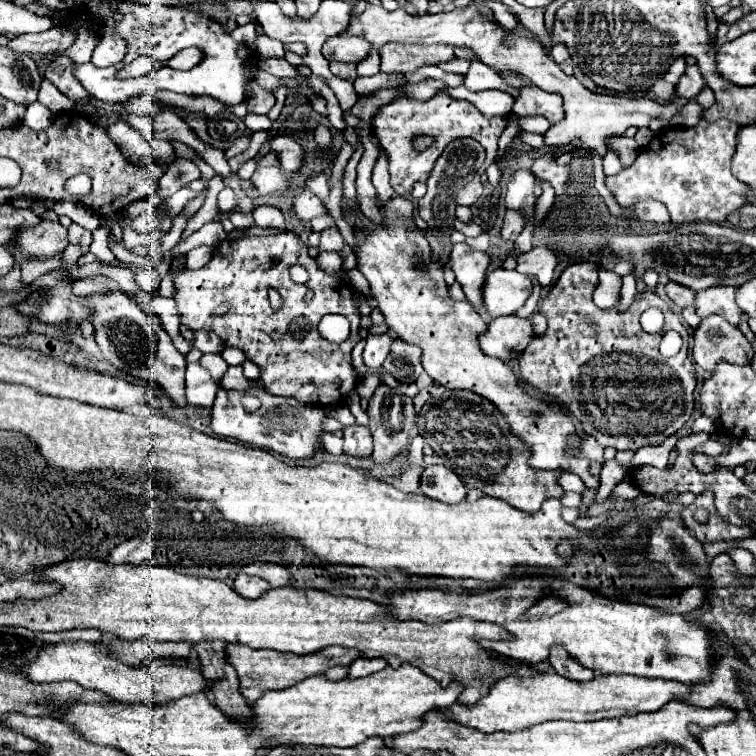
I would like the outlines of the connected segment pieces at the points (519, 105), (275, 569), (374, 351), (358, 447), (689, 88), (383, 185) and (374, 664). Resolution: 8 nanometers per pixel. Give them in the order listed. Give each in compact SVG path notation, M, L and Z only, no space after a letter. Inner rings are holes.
M534 85L520 89L520 95L514 99L512 111L518 117L544 115L546 119L550 119L550 123L558 123L564 117L562 97L558 93L542 91L538 87L534 87Z
M250 563L244 567L244 573L258 575L258 577L266 579L272 587L280 587L290 581L288 569L284 565L276 565L276 563Z
M368 335L366 339L366 347L364 347L364 365L370 371L378 371L388 355L388 347L390 347L392 337L390 335Z
M358 423L344 427L344 453L354 457L368 457L372 453L370 429Z
M690 65L690 67L686 67L684 75L676 83L676 93L678 93L680 98L694 98L700 93L703 84L704 77L702 77L698 65Z
M370 133L370 139L372 139L372 143L376 143L380 147L380 155L378 155L378 159L374 163L374 171L372 171L372 183L374 183L376 191L378 191L380 201L386 203L394 195L394 191L390 187L390 175L388 175L388 155L386 155L384 147L376 141L374 133Z
M357 658L355 659L348 671L348 678L358 678L378 672L387 666L383 658Z

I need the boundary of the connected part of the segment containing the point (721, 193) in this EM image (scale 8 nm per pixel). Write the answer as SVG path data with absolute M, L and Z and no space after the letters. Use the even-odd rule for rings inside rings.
M700 119L692 131L682 127L666 129L662 131L662 139L656 137L644 151L640 151L628 169L608 177L608 187L622 207L632 207L646 199L662 201L676 225L696 221L726 223L730 213L746 205L746 191L750 189L730 171L730 159L736 147L734 137L736 123L728 119Z

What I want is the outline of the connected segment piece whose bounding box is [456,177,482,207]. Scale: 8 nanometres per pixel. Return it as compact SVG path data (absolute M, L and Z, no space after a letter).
M476 177L474 181L470 181L460 193L458 193L460 197L458 197L458 205L474 205L476 201L478 201L478 197L482 195L482 183L480 183L480 177Z

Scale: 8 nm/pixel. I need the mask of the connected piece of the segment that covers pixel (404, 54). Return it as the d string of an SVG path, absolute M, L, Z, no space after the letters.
M388 43L380 49L380 71L400 71L400 73L414 73L422 67L438 65L444 61L452 61L454 47L448 45L402 45L402 43Z

